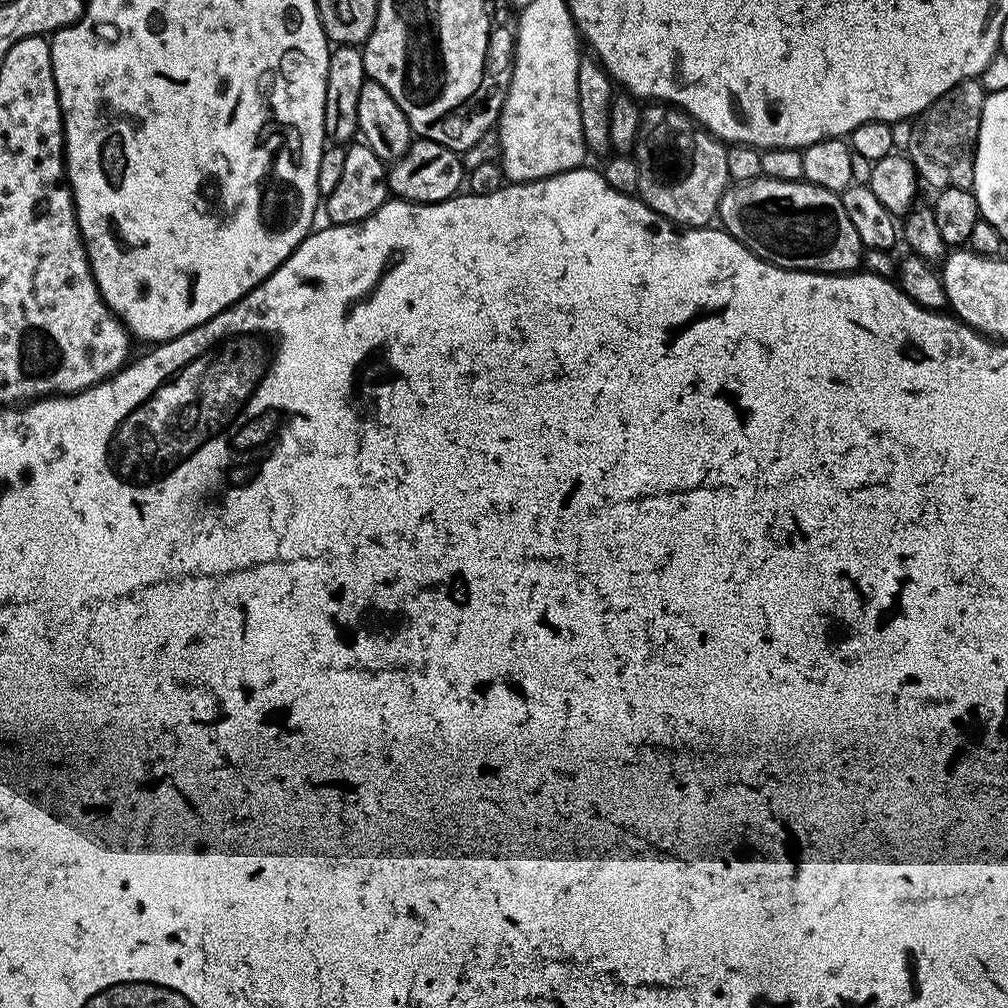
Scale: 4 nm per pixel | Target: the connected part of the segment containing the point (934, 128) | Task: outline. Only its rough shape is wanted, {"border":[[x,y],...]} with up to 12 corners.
{"border":[[958,82],[912,120],[906,156],[932,190],[971,188],[984,105]]}

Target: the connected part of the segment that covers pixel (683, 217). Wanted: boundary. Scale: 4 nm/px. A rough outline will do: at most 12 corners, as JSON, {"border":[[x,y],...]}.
{"border":[[649,103],[634,149],[639,199],[709,227],[730,186],[724,141]]}

